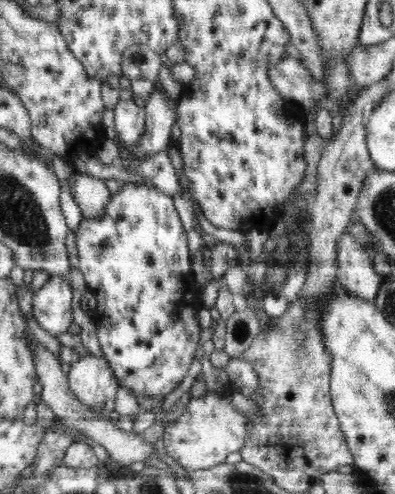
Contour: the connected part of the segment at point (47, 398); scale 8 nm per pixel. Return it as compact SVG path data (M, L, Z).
M30 337L30 340L32 341L28 345L33 350L35 368L38 374L37 380L43 386L42 402L51 408L56 419L60 419L60 422L67 428L78 430L84 435L88 435L90 440L103 445L110 457L118 461L121 466L130 466L136 461L144 461L156 455L154 446L149 445L142 435L136 435L133 430L123 431L117 427L115 418L101 418L99 412L86 409L85 405L82 405L70 391L68 377L63 374L62 363L59 359L55 358L55 355L48 349L45 349L38 339Z

